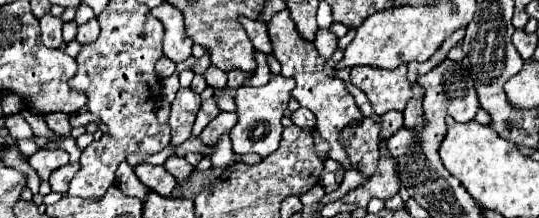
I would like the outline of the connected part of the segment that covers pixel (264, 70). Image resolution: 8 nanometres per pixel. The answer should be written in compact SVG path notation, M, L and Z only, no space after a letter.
M255 52L255 56L257 56L257 70L255 70L255 76L249 80L249 82L245 82L245 84L249 84L249 86L261 86L261 84L267 84L267 80L269 80L269 66L267 66L267 62L265 62L265 54L261 54L261 52Z

